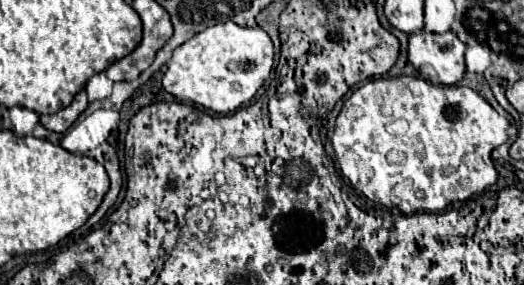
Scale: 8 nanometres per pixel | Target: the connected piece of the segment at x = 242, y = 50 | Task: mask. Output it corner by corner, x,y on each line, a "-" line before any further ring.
234,21
212,25
174,49
162,85
180,101
192,101
214,113
232,113
248,103
270,77
274,45
260,27
240,27

